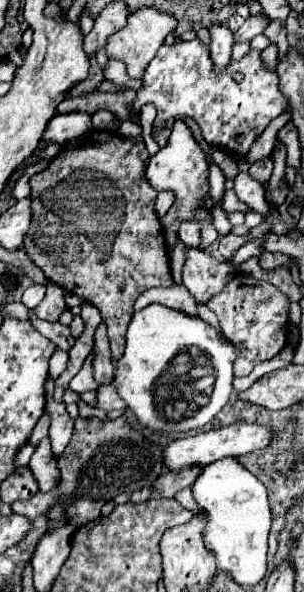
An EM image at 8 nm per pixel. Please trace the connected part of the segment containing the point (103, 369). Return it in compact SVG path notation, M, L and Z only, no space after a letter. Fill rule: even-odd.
M103 325L97 327L95 331L95 347L93 347L93 371L95 371L95 381L109 383L113 379L113 365L111 365L111 353L109 353L109 341L107 341L107 329Z

